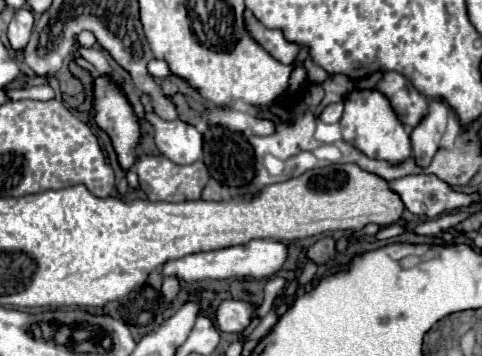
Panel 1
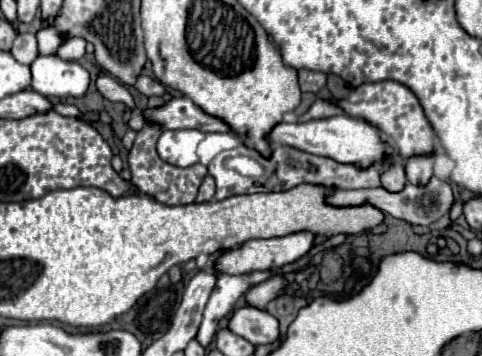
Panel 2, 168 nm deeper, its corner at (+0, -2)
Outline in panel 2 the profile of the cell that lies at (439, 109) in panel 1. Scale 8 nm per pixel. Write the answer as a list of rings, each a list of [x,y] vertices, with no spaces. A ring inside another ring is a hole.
[[[435,154],[427,156],[411,156],[405,162],[405,174],[411,184],[427,184],[433,176],[433,160]]]

